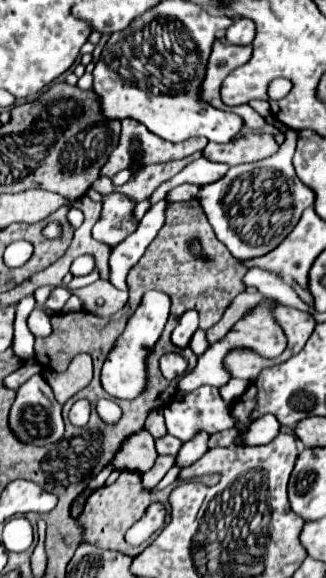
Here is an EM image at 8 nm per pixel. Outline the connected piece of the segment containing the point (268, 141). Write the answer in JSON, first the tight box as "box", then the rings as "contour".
{"box":[203,133,279,165],"contour":[[[245,133],[239,139],[233,139],[231,143],[209,143],[203,149],[203,157],[215,163],[227,163],[227,165],[241,165],[241,163],[253,163],[261,161],[269,155],[273,155],[279,149],[273,135],[267,133]]]}

